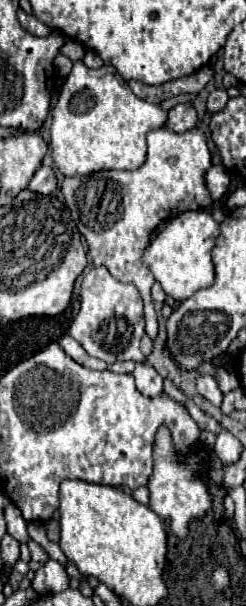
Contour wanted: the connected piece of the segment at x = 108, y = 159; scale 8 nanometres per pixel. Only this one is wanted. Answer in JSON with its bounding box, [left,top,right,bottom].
[50,62,168,176]

